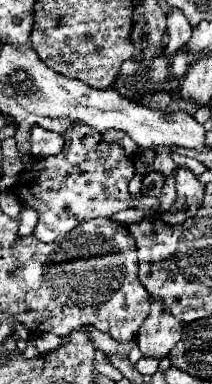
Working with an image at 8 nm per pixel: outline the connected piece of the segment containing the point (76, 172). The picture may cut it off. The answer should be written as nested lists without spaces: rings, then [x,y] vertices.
[[[86,124],[72,126],[66,134],[66,148],[58,156],[24,160],[24,172],[16,186],[18,198],[24,206],[40,212],[34,236],[42,242],[54,242],[58,236],[68,234],[78,224],[92,218],[110,218],[112,214],[128,208],[160,212],[158,198],[134,198],[128,192],[128,182],[134,176],[134,164],[124,156],[122,146],[106,144],[102,134]]]

